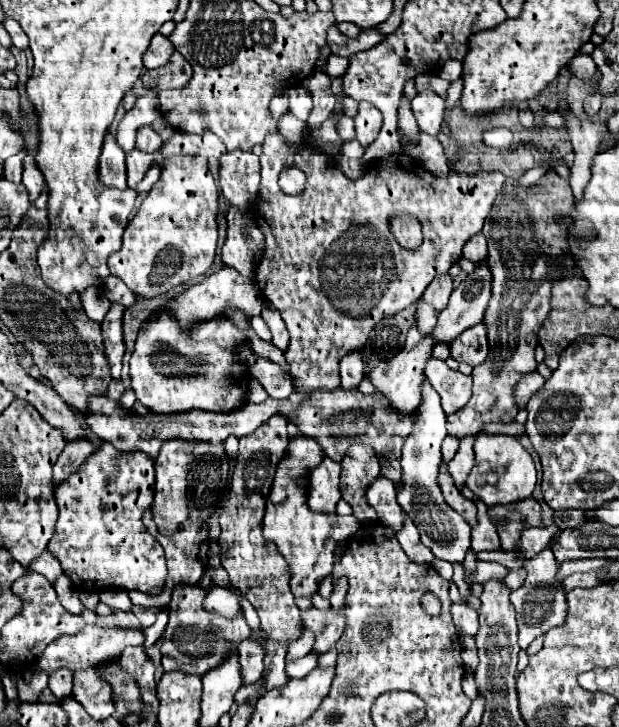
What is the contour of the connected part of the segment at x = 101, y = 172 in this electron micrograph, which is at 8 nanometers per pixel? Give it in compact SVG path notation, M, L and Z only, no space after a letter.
M112 134L104 138L100 164L98 164L98 182L102 186L112 186L118 190L126 190L126 164L124 164L124 152L118 148Z

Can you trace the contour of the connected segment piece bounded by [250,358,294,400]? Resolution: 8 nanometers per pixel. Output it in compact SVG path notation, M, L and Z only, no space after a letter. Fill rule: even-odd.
M258 358L258 362L250 370L250 374L256 376L260 380L260 384L264 386L264 390L276 400L282 400L282 398L290 396L290 392L294 392L292 380L284 372L284 368L268 358Z

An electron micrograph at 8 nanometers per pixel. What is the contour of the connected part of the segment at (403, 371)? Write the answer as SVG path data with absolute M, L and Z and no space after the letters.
M410 326L408 330L408 336L406 336L406 344L404 348L392 356L390 360L384 360L380 362L374 370L365 373L366 376L370 376L372 384L388 396L390 400L390 406L402 414L408 414L412 412L414 408L418 408L418 400L422 400L422 384L426 380L424 376L424 368L426 368L426 360L430 360L432 356L432 348L434 348L434 336L432 332L428 332L426 336L422 336L422 332L418 332L418 326Z

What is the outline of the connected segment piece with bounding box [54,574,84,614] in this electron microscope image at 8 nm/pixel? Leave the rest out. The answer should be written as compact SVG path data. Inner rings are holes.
M62 574L56 582L54 582L54 590L62 602L62 606L72 612L72 614L80 614L84 610L82 602L80 602L80 594L78 594L78 588L74 588L74 584L70 584L70 578L66 574Z

